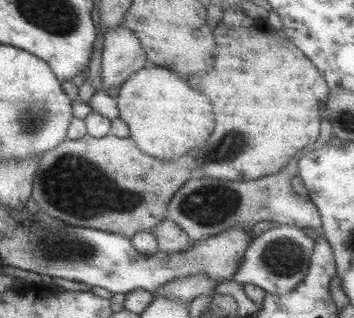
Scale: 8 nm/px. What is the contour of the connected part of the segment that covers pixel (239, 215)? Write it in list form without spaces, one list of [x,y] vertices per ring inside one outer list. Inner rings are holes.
[[[295,157],[285,169],[263,176],[253,181],[231,181],[214,177],[193,178],[186,181],[179,191],[175,192],[168,208],[167,218],[178,223],[183,231],[189,234],[193,243],[199,240],[219,235],[235,226],[253,227],[253,224],[261,221],[272,221],[283,225],[291,225],[299,228],[323,228],[323,221],[319,208],[310,197],[302,197],[293,191],[291,181],[299,176],[299,157]]]

